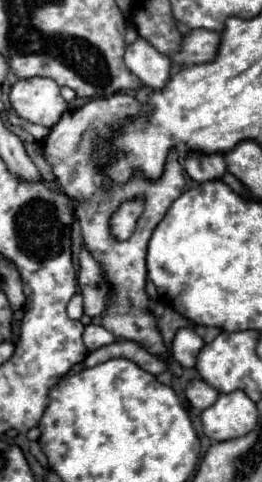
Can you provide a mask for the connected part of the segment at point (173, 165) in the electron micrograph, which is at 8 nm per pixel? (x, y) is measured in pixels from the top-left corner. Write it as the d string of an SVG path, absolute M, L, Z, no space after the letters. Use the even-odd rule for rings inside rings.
M115 93L111 97L91 99L81 109L67 111L61 117L61 121L51 129L49 137L45 139L43 151L45 151L47 163L53 167L55 179L61 185L61 189L71 199L77 199L75 215L79 219L87 249L91 249L91 253L95 253L95 257L99 257L99 261L103 261L103 269L107 269L107 277L111 277L111 281L115 281L115 293L111 293L111 313L107 313L107 317L101 319L101 325L107 331L111 331L113 335L129 339L129 341L135 341L141 347L145 347L149 353L167 359L171 373L175 377L181 377L183 375L183 367L171 357L167 345L163 343L163 337L161 337L161 333L157 329L153 313L143 313L143 309L147 309L147 305L149 305L149 297L145 293L145 281L147 281L145 253L147 253L147 243L149 243L151 233L157 227L157 223L163 219L163 215L167 213L171 203L183 193L183 187L185 187L185 177L181 173L183 169L181 169L179 153L175 149L169 151L169 157L167 157L167 163L165 163L165 171L157 181L149 181L149 179L145 179L145 177L141 177L137 173L125 185L107 183L111 179L101 173L99 165L93 159L97 141L111 141L113 135L121 129L125 119L137 117L143 111L145 111L145 105L141 105L135 97L131 97L127 93ZM137 195L145 197L145 213L139 219L137 229L131 235L131 239L115 241L115 237L109 233L109 217L113 215L113 211L125 199L133 199Z

